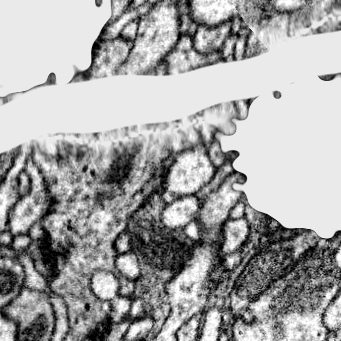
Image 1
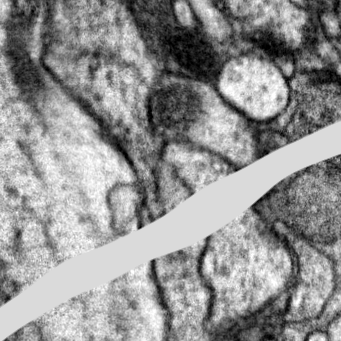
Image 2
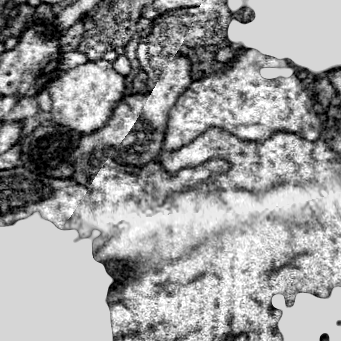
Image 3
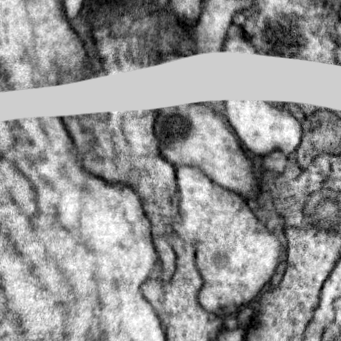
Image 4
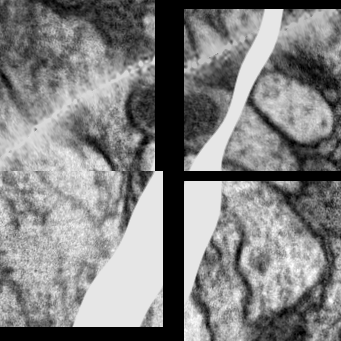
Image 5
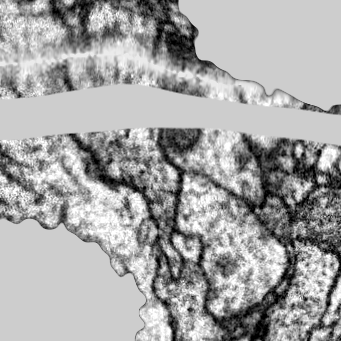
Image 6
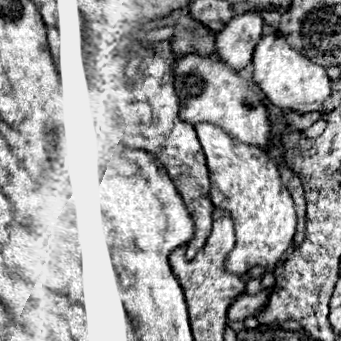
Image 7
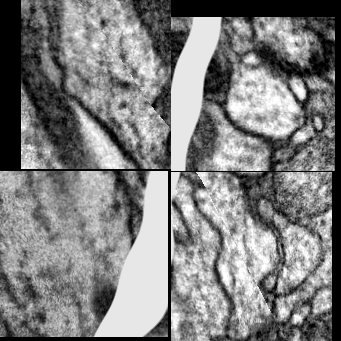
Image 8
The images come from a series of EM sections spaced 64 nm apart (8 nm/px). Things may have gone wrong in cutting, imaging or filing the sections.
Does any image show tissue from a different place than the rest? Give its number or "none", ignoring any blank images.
1

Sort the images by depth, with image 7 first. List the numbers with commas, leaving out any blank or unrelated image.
7, 4, 6, 5, 2, 3, 8

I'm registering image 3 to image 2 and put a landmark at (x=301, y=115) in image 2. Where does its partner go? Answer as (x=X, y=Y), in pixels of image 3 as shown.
(x=124, y=49)

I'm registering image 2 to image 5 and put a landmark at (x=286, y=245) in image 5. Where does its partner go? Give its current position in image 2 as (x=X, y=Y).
(x=250, y=248)

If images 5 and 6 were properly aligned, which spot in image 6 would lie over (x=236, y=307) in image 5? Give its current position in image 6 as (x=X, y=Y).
(x=200, y=307)

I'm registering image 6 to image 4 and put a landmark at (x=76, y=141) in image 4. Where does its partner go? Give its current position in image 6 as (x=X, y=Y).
(x=81, y=145)

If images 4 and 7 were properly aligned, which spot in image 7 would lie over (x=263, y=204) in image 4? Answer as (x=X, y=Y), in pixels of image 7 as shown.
(x=286, y=162)

